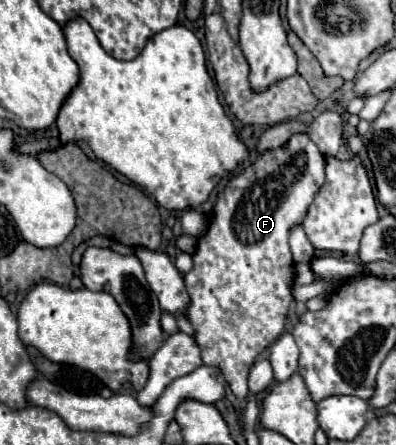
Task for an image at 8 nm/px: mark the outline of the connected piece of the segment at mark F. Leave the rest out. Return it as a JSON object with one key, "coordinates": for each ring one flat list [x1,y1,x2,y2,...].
{"coordinates":[[297,133,293,135,289,141,287,141,287,149,279,147,279,149,271,149,271,151,265,151,251,167,247,167,241,175,233,177,225,191,219,195,219,199,215,201,213,209,215,209,215,219,213,223,209,225,207,233,199,239,199,245,197,245,197,251,193,253,193,269,185,275,185,287,187,287,187,293,189,293,189,307,185,309,185,317,189,319,189,323,193,325,195,329,195,341,201,349,201,355,203,355,203,363,205,365,213,365,213,367,219,367,223,369,225,377,227,377,227,383,231,387,231,391,235,393,237,399,243,399,247,395,247,375,249,375,249,369,253,367,255,359,283,333,283,325,285,325,285,317,287,317,287,311,289,311,289,305,293,301,293,255,291,255,291,249,289,249,289,229,297,223,303,223,305,219,305,213,317,193,317,189,323,185,325,181,325,157,321,155,319,147,311,141,311,137,307,133]]}

